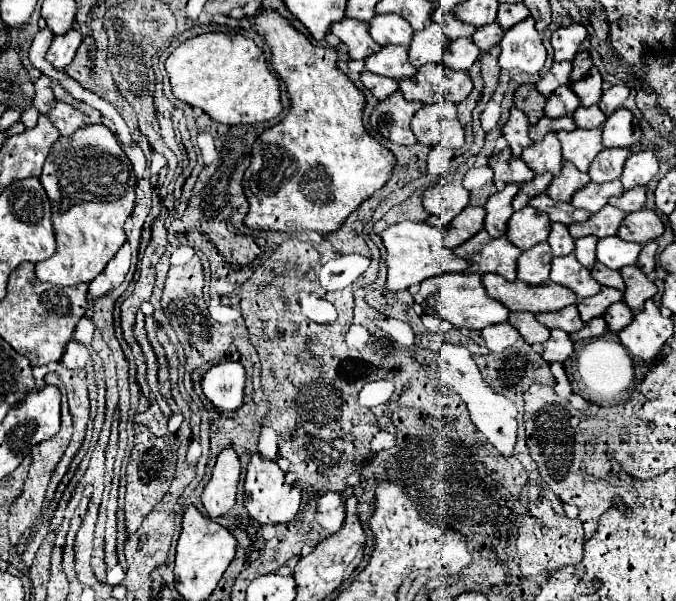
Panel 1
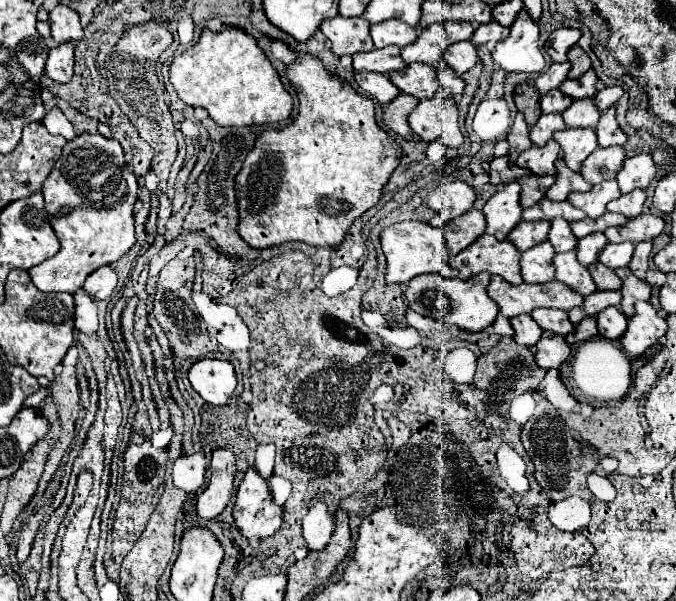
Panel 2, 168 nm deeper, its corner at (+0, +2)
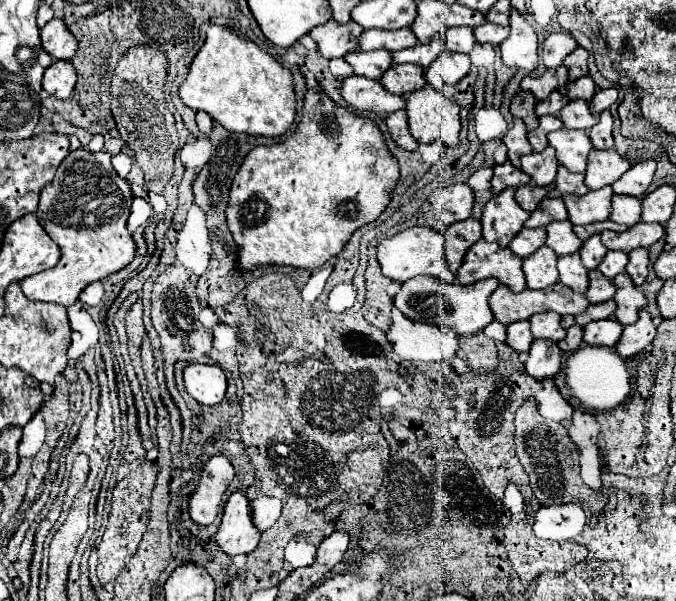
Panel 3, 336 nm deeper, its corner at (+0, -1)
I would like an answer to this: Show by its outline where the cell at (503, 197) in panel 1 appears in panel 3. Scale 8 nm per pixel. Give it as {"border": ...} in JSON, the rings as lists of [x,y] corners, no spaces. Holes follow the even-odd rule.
{"border":[[[506,188],[498,196],[494,196],[482,212],[482,236],[488,242],[498,242],[500,246],[508,246],[510,240],[520,232],[524,222],[528,220],[528,212],[520,208],[514,198],[514,188]]]}

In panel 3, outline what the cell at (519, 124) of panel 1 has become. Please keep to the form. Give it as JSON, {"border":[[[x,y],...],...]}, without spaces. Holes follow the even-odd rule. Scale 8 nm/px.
{"border":[[[514,118],[512,128],[510,128],[510,130],[506,132],[506,136],[502,138],[504,144],[506,144],[506,148],[508,148],[508,160],[510,160],[516,168],[520,168],[520,156],[532,152],[532,146],[530,146],[526,134],[528,134],[526,124],[520,122],[520,118]]]}

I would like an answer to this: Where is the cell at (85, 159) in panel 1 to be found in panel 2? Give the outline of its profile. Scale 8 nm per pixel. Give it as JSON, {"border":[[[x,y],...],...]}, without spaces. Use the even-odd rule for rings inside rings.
{"border":[[[82,133],[66,143],[64,153],[42,185],[42,195],[50,225],[62,247],[52,259],[28,271],[38,291],[76,293],[92,271],[116,263],[136,243],[132,207],[138,199],[138,183],[134,173],[126,169],[118,141],[98,133]]]}

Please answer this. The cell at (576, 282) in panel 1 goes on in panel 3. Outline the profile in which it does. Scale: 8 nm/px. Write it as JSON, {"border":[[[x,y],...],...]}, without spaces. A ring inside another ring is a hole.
{"border":[[[574,252],[570,256],[560,256],[558,258],[558,272],[560,272],[560,282],[564,286],[570,286],[578,294],[586,294],[588,270],[582,266],[578,252]]]}

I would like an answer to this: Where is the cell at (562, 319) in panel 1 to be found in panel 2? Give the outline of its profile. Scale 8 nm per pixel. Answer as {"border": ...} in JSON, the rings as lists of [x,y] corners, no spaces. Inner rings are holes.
{"border":[[[536,309],[532,311],[532,319],[546,331],[568,335],[574,331],[574,325],[568,321],[566,311],[552,311],[552,309]]]}

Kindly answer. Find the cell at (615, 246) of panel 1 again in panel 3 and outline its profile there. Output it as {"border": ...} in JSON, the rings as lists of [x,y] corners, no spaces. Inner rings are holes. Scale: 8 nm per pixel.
{"border":[[[608,250],[602,264],[598,266],[598,270],[606,276],[606,278],[614,278],[616,274],[622,274],[624,268],[628,264],[628,254],[622,250]]]}

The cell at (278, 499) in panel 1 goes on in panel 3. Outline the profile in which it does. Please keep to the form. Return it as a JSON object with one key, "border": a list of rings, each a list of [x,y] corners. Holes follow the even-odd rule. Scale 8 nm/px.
{"border":[[[236,490],[224,508],[222,524],[216,532],[216,542],[228,556],[250,554],[256,550],[262,532],[252,520],[250,500],[244,490]]]}

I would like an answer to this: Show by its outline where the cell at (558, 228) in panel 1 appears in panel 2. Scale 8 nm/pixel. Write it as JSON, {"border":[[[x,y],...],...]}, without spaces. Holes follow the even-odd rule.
{"border":[[[552,219],[550,221],[550,233],[548,233],[548,241],[552,243],[556,253],[564,253],[564,251],[572,251],[578,243],[578,239],[572,235],[570,223],[564,219]]]}

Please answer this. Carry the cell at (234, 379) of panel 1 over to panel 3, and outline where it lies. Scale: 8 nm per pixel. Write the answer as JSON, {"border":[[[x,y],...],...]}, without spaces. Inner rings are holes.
{"border":[[[190,364],[184,370],[188,394],[204,406],[216,406],[226,396],[226,374],[216,364]]]}

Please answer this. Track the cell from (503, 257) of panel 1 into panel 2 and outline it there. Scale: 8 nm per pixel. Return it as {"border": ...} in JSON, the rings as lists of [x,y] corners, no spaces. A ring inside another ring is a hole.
{"border":[[[482,235],[476,243],[450,257],[450,265],[460,271],[460,279],[470,279],[488,271],[490,275],[500,275],[510,285],[522,283],[520,251],[510,241],[496,241],[492,235]]]}

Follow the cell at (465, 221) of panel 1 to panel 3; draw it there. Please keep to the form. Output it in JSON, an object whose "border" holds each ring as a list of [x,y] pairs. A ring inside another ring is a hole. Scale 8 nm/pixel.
{"border":[[[474,218],[456,222],[452,226],[448,226],[446,234],[446,262],[450,266],[452,272],[458,270],[458,266],[462,264],[464,254],[468,252],[468,248],[482,238],[482,224]]]}

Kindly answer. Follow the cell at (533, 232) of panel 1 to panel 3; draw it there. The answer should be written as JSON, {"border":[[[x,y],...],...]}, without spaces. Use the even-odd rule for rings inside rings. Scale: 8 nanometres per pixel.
{"border":[[[522,228],[518,236],[510,242],[510,248],[516,252],[516,256],[526,258],[528,254],[536,252],[544,242],[546,242],[544,228]]]}

